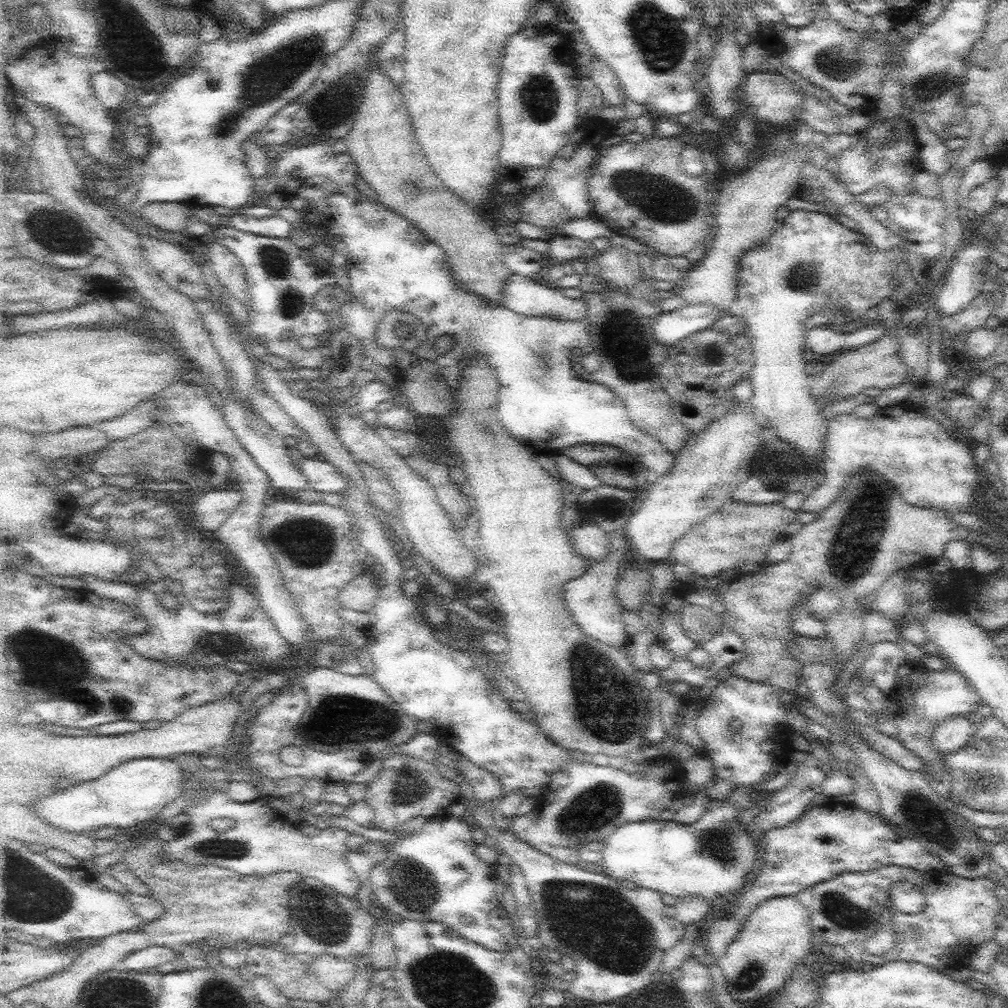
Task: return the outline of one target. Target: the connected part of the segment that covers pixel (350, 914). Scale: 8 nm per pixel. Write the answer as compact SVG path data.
M310 878L297 879L296 883L290 889L290 922L292 944L286 949L292 954L306 953L317 956L326 952L332 952L338 958L354 960L365 954L369 955L369 948L373 937L377 910L362 908L359 900L355 898L346 898L339 895L333 888L326 886L321 880Z

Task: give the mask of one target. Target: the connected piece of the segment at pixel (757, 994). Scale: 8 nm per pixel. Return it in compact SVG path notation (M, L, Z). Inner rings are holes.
M797 895L781 896L765 900L754 908L741 926L736 940L726 949L720 959L720 966L727 978L727 991L740 1003L748 1000L758 1000L767 994L782 989L795 968L811 953L813 945L813 930L809 910L800 902Z

